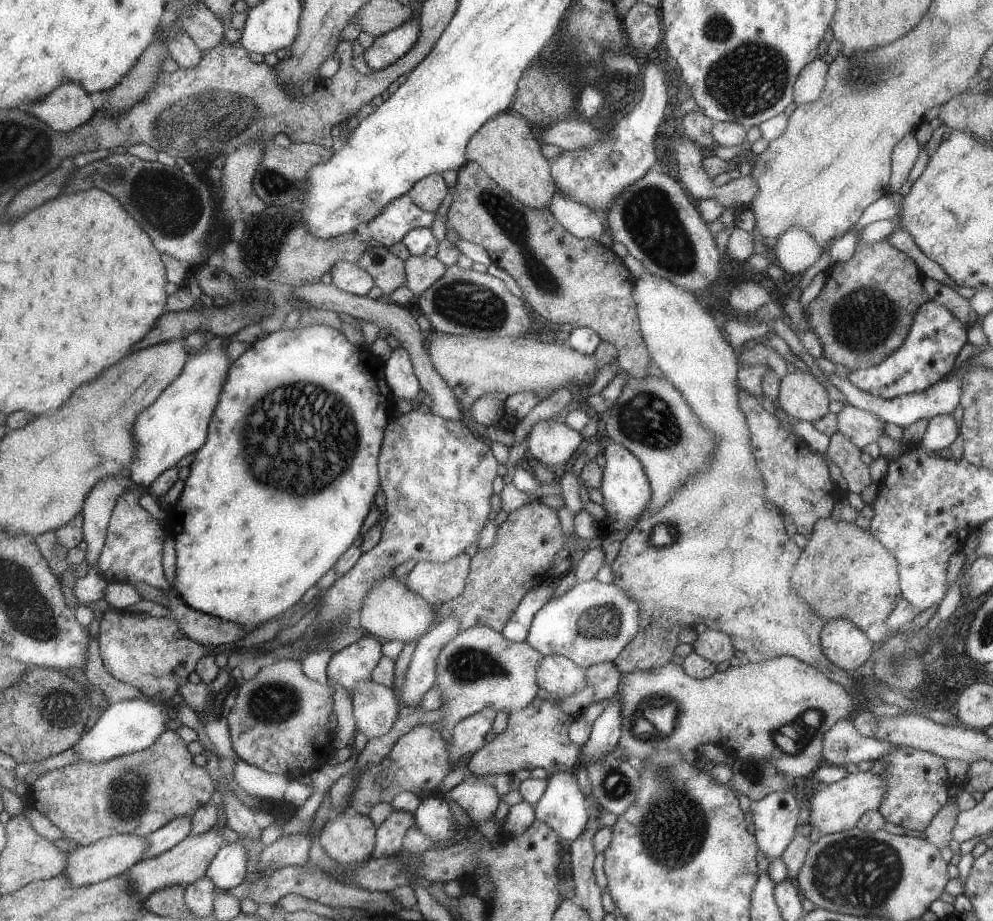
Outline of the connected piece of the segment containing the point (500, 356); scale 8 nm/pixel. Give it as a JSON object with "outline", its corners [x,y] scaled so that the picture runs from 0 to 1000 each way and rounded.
{"outline":[[[436,358],[430,366],[429,377],[439,402],[456,421],[463,445],[466,445],[465,457],[471,458],[471,463],[475,463],[475,467],[479,467],[488,479],[491,478],[489,463],[481,460],[473,450],[473,441],[479,436],[479,432],[494,426],[506,426],[512,430],[544,423],[556,427],[568,419],[580,423],[597,418],[607,398],[599,385],[584,384],[584,381],[569,374],[541,371],[540,366],[482,368]]]}

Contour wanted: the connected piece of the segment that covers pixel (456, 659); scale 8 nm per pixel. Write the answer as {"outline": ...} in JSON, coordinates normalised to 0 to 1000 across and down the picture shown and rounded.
{"outline":[[[490,680],[473,681],[447,699],[447,704],[441,708],[437,740],[437,745],[445,749],[443,769],[447,780],[442,790],[446,801],[452,803],[460,784],[489,767],[495,767],[501,773],[514,774],[534,765],[541,756],[541,729],[547,717],[548,711],[538,700],[531,696],[514,697],[504,685]]]}

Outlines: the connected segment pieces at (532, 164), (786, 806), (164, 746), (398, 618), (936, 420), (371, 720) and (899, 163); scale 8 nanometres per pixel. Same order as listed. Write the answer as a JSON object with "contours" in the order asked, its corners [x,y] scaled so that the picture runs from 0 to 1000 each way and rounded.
{"contours":[[[[515,121],[499,125],[477,145],[471,157],[470,170],[480,176],[508,206],[532,226],[551,226],[559,213],[558,192],[552,174],[544,167],[544,156],[532,137],[531,128]]],[[[781,858],[756,875],[757,900],[767,925],[775,932],[787,932],[800,910],[806,877],[799,858]]],[[[176,793],[161,796],[155,808],[145,814],[124,819],[91,830],[78,827],[40,840],[32,855],[32,876],[51,890],[64,903],[64,908],[81,917],[97,916],[100,912],[119,906],[147,908],[161,898],[176,891],[177,887],[195,886],[197,879],[215,869],[216,848],[206,834],[193,827],[185,803]]],[[[387,628],[367,653],[367,660],[361,671],[361,680],[367,682],[371,689],[378,691],[384,696],[402,695],[409,699],[411,696],[421,697],[429,692],[440,676],[438,660],[430,655],[425,647],[409,638],[407,630],[402,628]]],[[[959,450],[942,452],[936,456],[931,474],[925,482],[939,491],[953,492],[955,485],[968,472],[968,465]]],[[[369,738],[359,745],[356,756],[353,758],[359,782],[359,796],[365,795],[371,802],[383,801],[397,788],[397,783],[401,779],[401,761],[395,747],[381,743],[377,738]]],[[[920,143],[912,145],[900,159],[897,169],[897,193],[894,208],[904,208],[908,201],[913,198],[916,185],[924,172],[926,159],[920,149]]]]}

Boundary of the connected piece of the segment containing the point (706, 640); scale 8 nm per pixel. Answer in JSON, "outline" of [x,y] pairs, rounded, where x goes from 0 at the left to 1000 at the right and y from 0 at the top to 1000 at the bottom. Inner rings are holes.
{"outline":[[[720,682],[705,683],[697,701],[703,712],[721,722],[737,714],[740,707],[736,689],[727,685],[721,686]]]}

